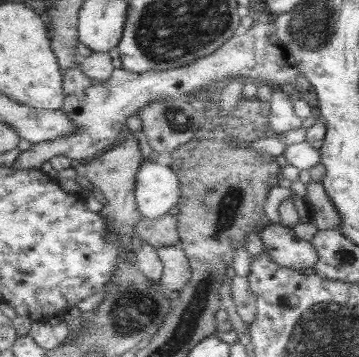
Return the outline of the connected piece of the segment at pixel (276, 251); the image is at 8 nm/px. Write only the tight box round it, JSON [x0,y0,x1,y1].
[260,223,320,270]

